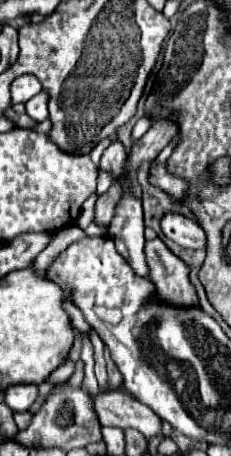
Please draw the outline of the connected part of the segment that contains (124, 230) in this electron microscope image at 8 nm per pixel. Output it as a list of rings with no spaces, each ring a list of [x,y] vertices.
[[[129,191],[123,193],[117,203],[117,211],[109,225],[109,235],[117,247],[117,251],[131,265],[135,275],[149,279],[149,267],[145,263],[145,237],[143,237],[143,209],[141,199],[133,197]]]

